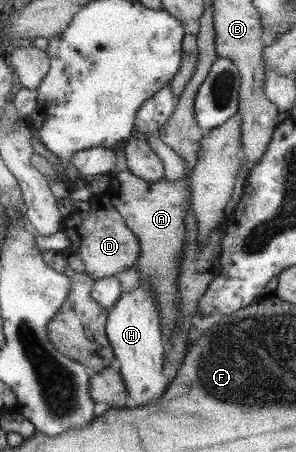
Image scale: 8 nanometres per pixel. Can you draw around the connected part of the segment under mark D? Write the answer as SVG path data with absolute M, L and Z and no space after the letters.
M103 191L92 194L89 209L85 212L75 211L62 220L61 230L69 239L69 251L76 252L83 265L85 273L93 280L116 276L122 269L132 267L139 256L139 241L125 226L121 215L110 203L108 195Z

